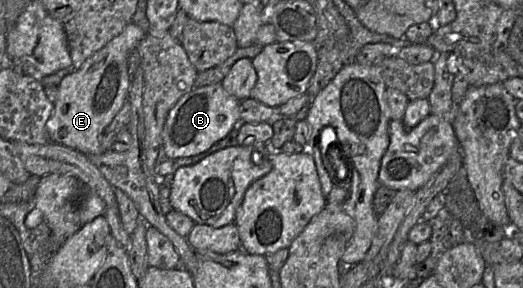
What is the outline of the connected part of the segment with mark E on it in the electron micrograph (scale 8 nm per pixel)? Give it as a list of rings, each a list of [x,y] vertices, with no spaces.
[[[129,23],[118,36],[87,58],[79,69],[60,81],[58,97],[46,122],[50,142],[62,144],[85,155],[105,151],[100,144],[100,135],[127,99],[128,57],[145,35],[140,27]]]

